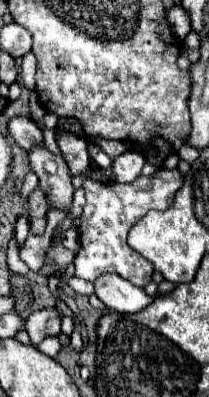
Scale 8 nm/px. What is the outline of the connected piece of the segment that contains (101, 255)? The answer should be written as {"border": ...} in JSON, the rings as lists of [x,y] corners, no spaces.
{"border":[[[163,170],[163,180],[155,174],[151,176],[139,176],[131,184],[119,184],[119,182],[97,182],[93,178],[87,178],[83,182],[85,188],[85,208],[81,214],[81,226],[79,226],[79,240],[81,248],[75,256],[75,276],[93,282],[101,274],[119,274],[125,280],[133,282],[135,286],[145,286],[151,280],[153,264],[145,260],[141,254],[129,248],[127,236],[129,230],[149,212],[149,210],[165,210],[173,204],[175,192],[181,188],[183,176],[179,170]]]}

